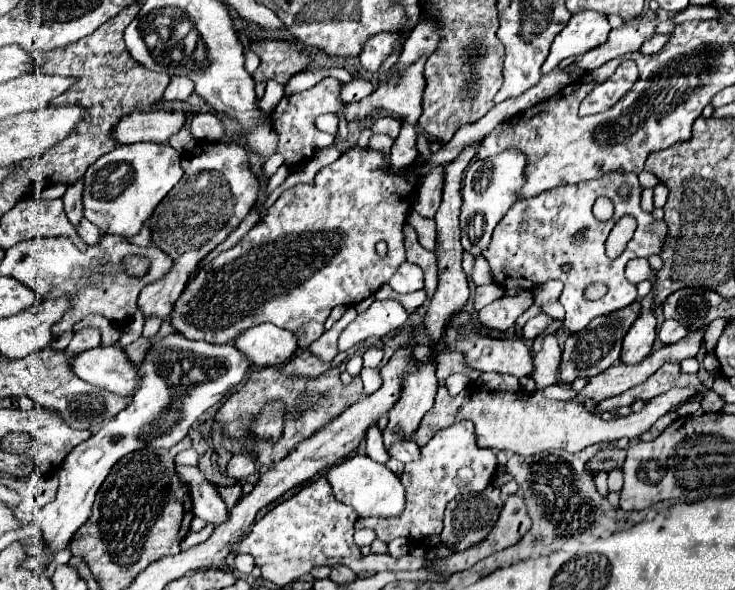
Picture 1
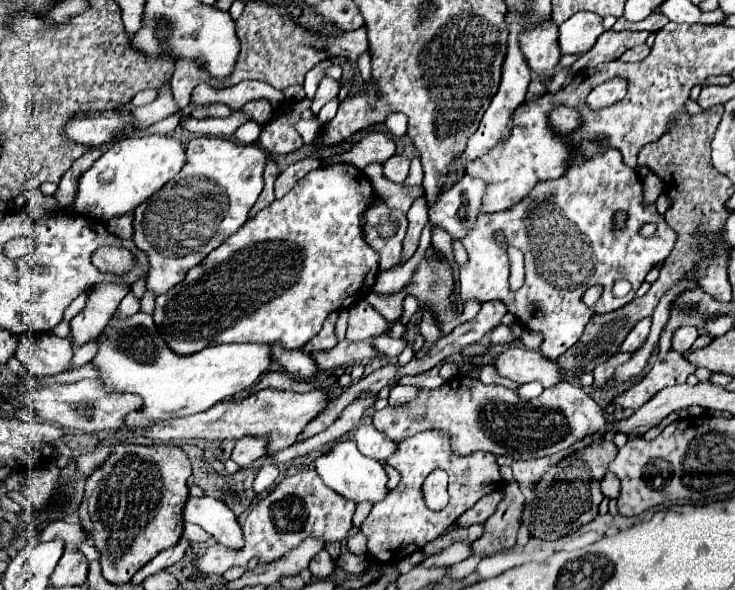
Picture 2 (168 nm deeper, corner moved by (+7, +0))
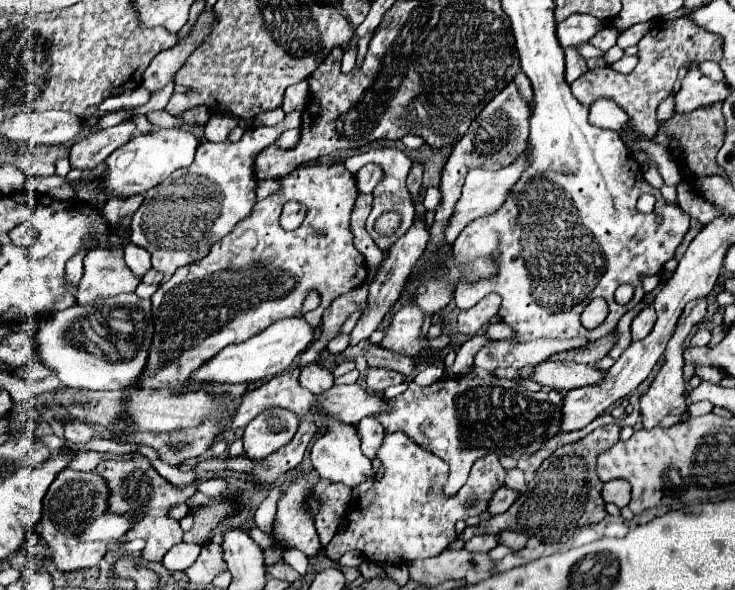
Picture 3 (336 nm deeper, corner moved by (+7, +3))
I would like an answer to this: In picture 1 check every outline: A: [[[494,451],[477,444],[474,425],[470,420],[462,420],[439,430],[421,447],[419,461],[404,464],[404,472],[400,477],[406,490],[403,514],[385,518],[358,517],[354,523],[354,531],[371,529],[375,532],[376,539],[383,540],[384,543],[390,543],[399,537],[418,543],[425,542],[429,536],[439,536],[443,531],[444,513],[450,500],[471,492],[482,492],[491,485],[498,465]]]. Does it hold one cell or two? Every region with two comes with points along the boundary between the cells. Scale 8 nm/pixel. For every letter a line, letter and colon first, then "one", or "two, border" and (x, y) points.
A: one

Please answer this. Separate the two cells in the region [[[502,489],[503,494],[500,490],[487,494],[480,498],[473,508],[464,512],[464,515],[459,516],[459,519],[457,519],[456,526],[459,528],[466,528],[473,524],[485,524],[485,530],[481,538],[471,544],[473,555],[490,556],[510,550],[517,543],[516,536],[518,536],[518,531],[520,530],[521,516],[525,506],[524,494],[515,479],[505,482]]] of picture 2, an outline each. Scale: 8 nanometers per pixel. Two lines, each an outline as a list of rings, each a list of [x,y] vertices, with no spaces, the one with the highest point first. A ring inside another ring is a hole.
[[[515,479],[502,486],[503,500],[485,523],[483,535],[471,544],[473,555],[490,556],[516,545],[521,516],[525,506],[524,494]]]
[[[499,491],[491,492],[486,496],[480,498],[473,508],[464,512],[464,515],[459,516],[456,526],[459,528],[466,528],[473,524],[485,524],[488,518],[496,512],[500,502],[503,500],[503,494]]]

